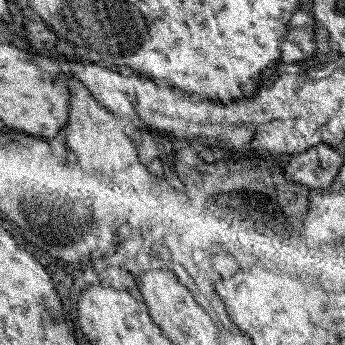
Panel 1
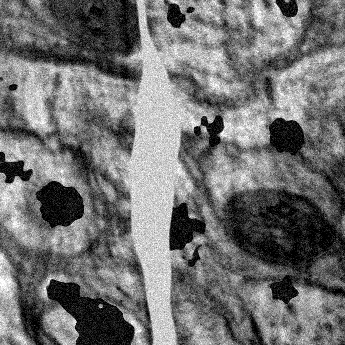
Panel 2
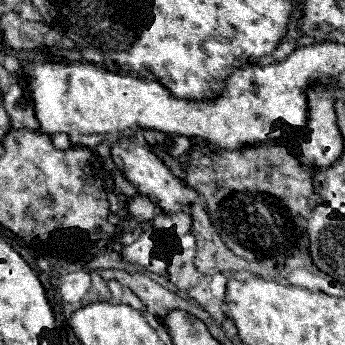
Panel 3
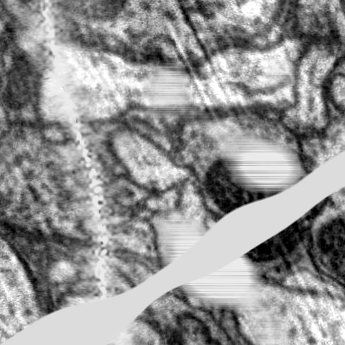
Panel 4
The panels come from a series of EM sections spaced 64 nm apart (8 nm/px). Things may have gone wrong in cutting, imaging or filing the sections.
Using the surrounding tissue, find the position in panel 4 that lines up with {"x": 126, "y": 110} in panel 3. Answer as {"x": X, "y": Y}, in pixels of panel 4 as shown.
{"x": 116, "y": 88}

